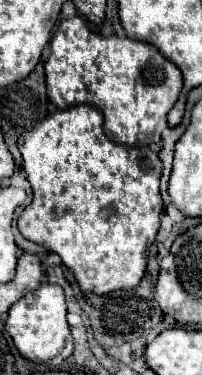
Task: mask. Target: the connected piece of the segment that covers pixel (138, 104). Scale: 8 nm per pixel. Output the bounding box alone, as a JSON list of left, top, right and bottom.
[46,17,182,147]

